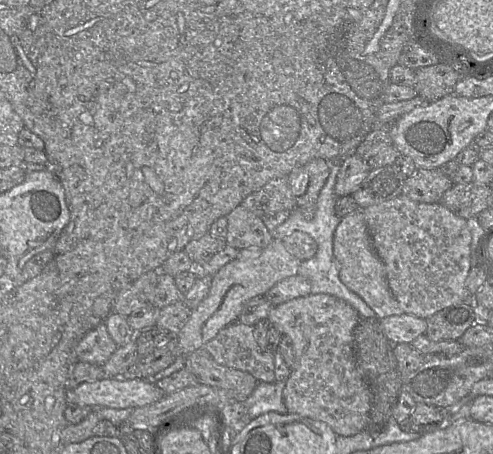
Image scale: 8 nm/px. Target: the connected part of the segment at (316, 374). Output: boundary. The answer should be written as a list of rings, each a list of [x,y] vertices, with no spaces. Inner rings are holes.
[[[318,293],[276,305],[266,319],[293,342],[295,362],[283,390],[288,413],[325,422],[340,436],[365,430],[372,393],[354,355],[353,333],[361,319],[358,311],[343,299]]]

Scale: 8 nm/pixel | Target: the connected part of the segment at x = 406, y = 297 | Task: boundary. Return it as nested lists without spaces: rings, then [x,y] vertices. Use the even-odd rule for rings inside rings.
[[[401,194],[393,199],[380,202],[378,204],[370,205],[363,209],[367,228],[372,239],[373,246],[382,260],[387,274],[389,287],[394,297],[399,302],[401,308],[405,313],[412,314],[421,318],[428,318],[436,312],[449,307],[454,304],[458,304],[464,301],[472,301],[473,295],[469,292],[465,285],[466,278],[473,266],[476,266],[472,259],[472,234],[468,226],[467,219],[462,218],[454,214],[451,210],[445,207],[440,202],[437,203],[423,203],[412,200],[405,195]]]

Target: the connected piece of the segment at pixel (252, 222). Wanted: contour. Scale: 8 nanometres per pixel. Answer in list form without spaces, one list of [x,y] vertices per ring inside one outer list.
[[[241,205],[235,207],[226,218],[225,240],[228,246],[237,250],[264,248],[274,240],[262,219]]]

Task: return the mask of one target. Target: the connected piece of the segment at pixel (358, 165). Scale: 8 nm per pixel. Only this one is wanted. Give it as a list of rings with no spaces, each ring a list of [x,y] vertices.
[[[357,154],[349,155],[340,161],[340,170],[335,184],[338,197],[351,195],[366,179],[371,169]]]

